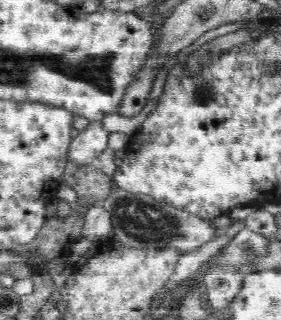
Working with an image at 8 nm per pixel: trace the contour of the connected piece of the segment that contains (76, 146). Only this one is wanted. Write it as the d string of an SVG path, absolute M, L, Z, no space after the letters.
M101 120L90 122L89 126L72 139L68 148L68 161L73 165L89 165L97 162L98 156L107 148L108 132L102 127Z

